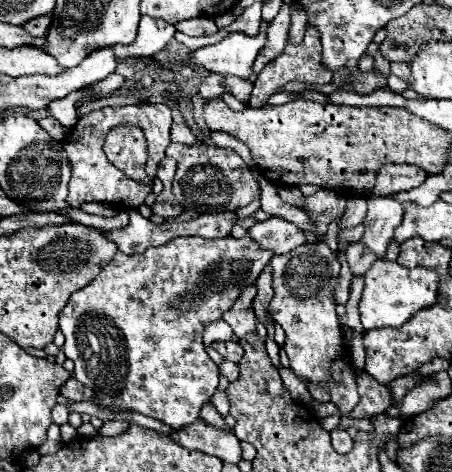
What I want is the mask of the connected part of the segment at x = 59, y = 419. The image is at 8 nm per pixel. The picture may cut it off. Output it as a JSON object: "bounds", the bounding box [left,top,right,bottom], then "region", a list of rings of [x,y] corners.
{"bounds":[52,402,70,424],"region":[[[66,402],[66,404],[56,404],[54,408],[52,408],[52,420],[56,422],[56,424],[66,424],[68,422],[68,416],[70,416],[70,404]]]}

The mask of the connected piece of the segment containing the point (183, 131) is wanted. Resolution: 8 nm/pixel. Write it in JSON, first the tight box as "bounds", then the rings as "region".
{"bounds":[171,122,198,145],"region":[[[182,122],[182,124],[174,124],[174,126],[172,126],[171,141],[192,145],[194,142],[198,142],[198,138],[194,136],[192,128],[190,128],[186,122]]]}

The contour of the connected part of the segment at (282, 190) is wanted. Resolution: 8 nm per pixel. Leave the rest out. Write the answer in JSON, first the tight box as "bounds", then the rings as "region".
{"bounds":[278,186,304,208],"region":[[[281,186],[278,188],[278,194],[284,202],[290,205],[298,208],[304,206],[302,193],[297,186]]]}

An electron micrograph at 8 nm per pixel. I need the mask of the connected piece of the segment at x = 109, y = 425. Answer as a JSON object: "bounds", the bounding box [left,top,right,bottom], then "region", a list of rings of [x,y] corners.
{"bounds":[98,422,128,436],"region":[[[104,422],[98,432],[100,436],[118,436],[126,430],[126,426],[128,426],[126,422]]]}

